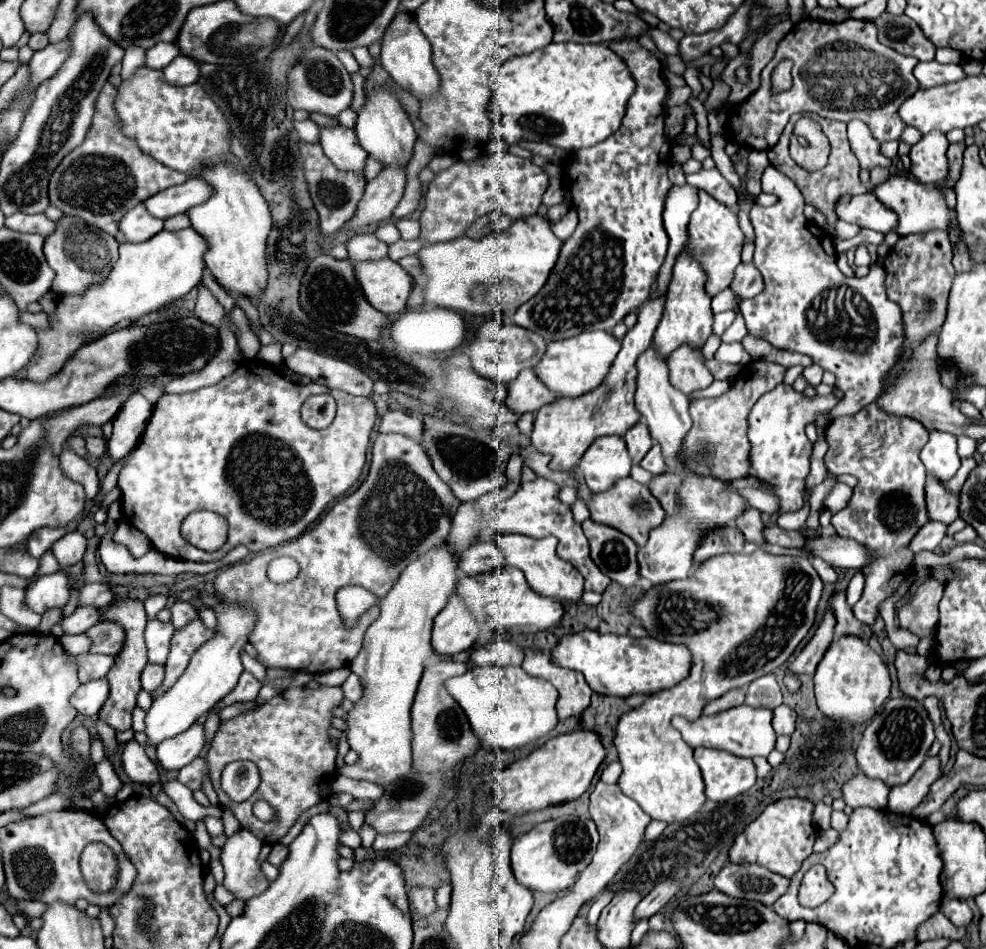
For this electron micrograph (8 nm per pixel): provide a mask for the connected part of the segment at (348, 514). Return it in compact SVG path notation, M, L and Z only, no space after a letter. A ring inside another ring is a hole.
M378 433L372 445L372 465L370 465L368 477L352 495L340 497L334 503L334 507L318 521L318 525L312 531L302 533L296 541L292 539L276 547L274 551L256 555L248 563L240 561L240 563L228 565L214 579L214 593L224 603L248 605L256 613L256 623L252 627L252 633L248 635L248 643L252 643L252 647L256 649L258 661L264 667L306 671L310 675L348 667L352 659L356 659L356 655L360 653L364 633L378 619L380 607L378 605L370 607L366 613L358 617L354 627L346 627L336 605L336 591L344 585L360 585L382 599L392 589L400 571L408 563L424 555L424 551L430 551L432 547L440 547L442 543L446 543L446 537L452 527L452 517L458 507L460 507L460 501L452 495L450 487L436 475L420 443L416 443L414 439L408 439L406 435ZM412 471L422 481L412 481ZM280 555L294 557L300 565L300 573L296 579L288 583L274 585L266 577L266 567L274 557L280 557Z

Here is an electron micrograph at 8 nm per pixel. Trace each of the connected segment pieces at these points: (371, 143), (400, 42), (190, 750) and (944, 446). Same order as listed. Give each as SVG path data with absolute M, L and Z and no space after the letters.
M378 87L378 89L366 93L366 105L358 113L358 121L356 121L354 131L356 131L364 151L368 151L368 157L380 161L382 167L390 167L390 165L406 167L408 161L412 159L414 143L418 139L406 111L400 105L400 101L386 87Z
M400 11L382 37L382 67L388 71L388 75L406 91L410 91L414 97L422 99L428 95L436 95L440 87L438 71L432 65L432 45L426 39L426 35L420 31L416 19L412 13Z
M194 723L188 731L158 745L158 761L166 771L180 771L192 763L204 747L204 727Z
M930 431L930 439L924 445L920 459L926 465L926 471L930 471L936 479L946 483L956 475L960 467L956 437L944 431Z

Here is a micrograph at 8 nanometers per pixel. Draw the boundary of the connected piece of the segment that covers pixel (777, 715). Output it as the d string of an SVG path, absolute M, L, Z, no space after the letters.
M780 705L774 709L774 719L772 719L772 727L778 735L792 735L796 729L796 711L790 709L788 705Z

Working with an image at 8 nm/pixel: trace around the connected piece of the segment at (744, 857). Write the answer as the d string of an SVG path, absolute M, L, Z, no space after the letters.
M786 797L776 803L770 803L764 813L754 819L734 841L730 849L732 863L758 863L772 873L792 877L804 863L804 859L812 853L812 845L816 841L816 829L812 825L814 803L810 799Z

